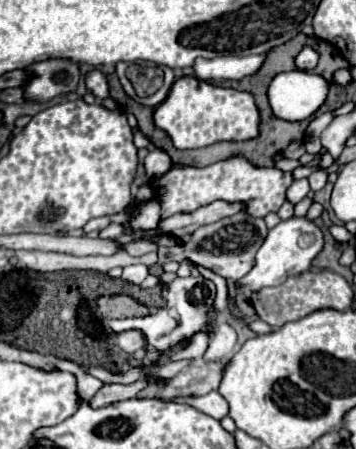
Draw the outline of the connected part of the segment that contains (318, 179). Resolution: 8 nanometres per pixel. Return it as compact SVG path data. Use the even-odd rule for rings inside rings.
M323 169L313 171L313 173L309 175L309 183L311 183L311 189L313 189L313 191L323 189L323 185L327 183L327 171L323 171Z

